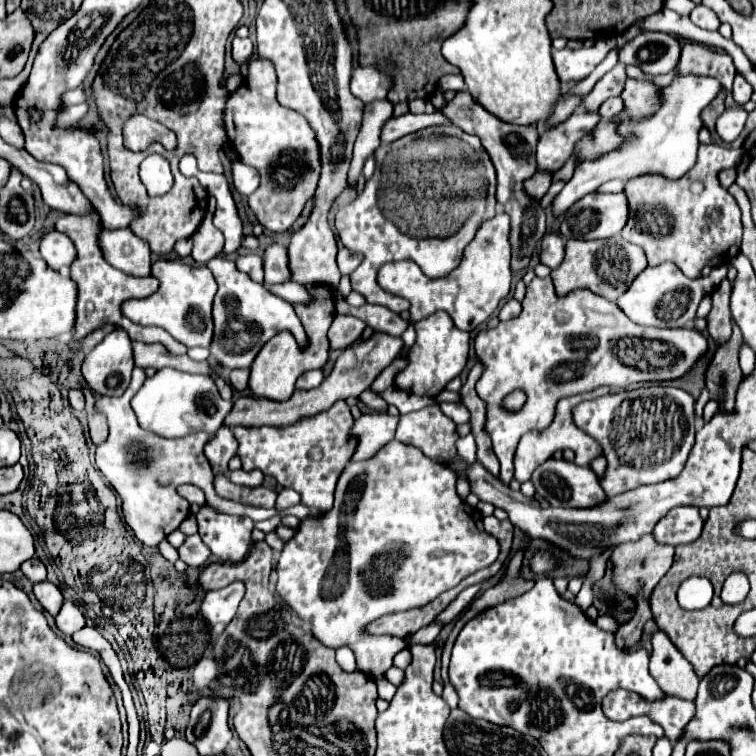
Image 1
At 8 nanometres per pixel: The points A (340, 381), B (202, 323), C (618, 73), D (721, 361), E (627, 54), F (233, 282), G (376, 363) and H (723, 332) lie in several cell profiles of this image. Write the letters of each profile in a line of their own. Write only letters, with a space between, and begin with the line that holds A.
A G
B
C
D
E
F
H

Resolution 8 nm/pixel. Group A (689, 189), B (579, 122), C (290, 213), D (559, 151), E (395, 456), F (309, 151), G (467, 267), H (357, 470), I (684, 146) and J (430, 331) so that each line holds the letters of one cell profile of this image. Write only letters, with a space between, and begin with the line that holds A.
A
B D
C F
E H
G
I
J

